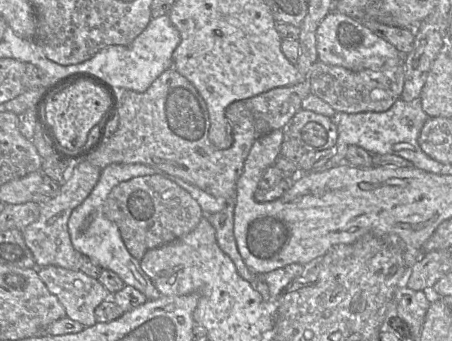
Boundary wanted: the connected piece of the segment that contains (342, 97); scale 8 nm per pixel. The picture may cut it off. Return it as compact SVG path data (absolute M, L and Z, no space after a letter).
M316 61L309 72L311 94L330 105L335 112L356 114L365 112L385 112L400 99L405 74L404 63L386 66L382 70L352 71L341 66L333 66Z

